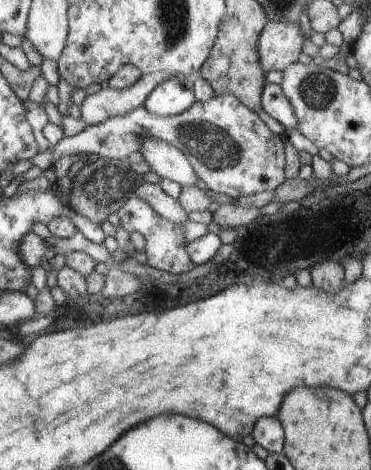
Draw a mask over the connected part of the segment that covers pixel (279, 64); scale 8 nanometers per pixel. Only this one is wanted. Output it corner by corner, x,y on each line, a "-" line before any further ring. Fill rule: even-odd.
269,19
264,29
260,32
257,49
259,60
265,73
273,69
283,71
291,63
298,62
298,57
303,53
304,41
306,41
306,36
304,36
304,31
299,21
283,22
278,19

